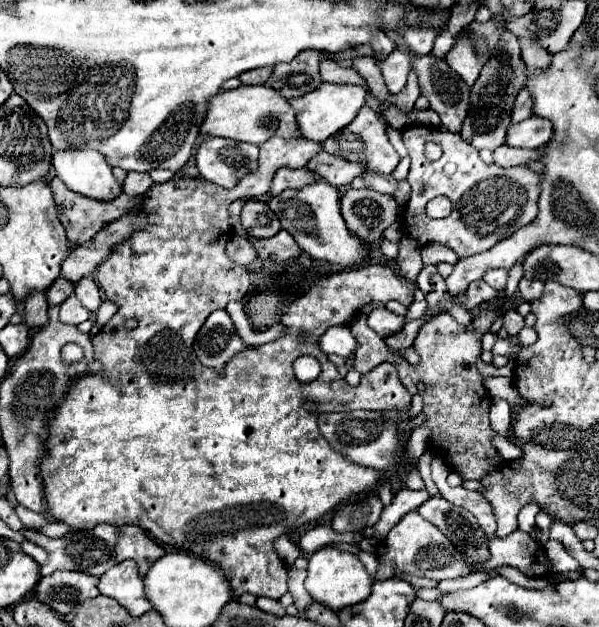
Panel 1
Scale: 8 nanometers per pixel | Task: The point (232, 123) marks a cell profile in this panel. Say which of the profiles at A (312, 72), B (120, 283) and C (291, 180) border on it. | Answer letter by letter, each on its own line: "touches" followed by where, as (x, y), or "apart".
A: touches (277, 91)
B: touches (280, 137)
C: apart

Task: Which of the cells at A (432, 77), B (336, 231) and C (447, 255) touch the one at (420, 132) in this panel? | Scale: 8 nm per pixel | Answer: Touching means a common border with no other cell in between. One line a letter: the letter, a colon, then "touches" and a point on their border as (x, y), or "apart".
A: touches (452, 132)
B: apart
C: touches (444, 245)

